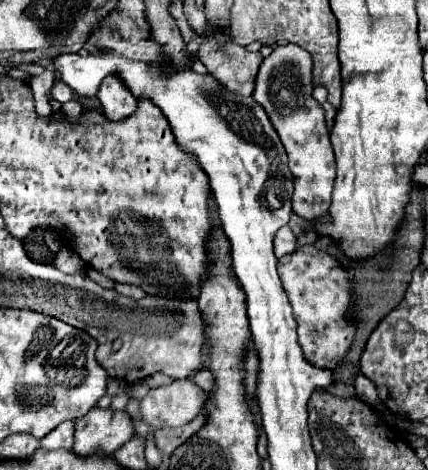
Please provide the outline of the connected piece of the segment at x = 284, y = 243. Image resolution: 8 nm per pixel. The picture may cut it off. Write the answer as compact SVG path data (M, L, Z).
M284 225L282 229L278 229L276 237L274 237L274 249L276 249L276 257L284 257L292 251L296 251L296 235L292 233L292 229L288 225Z

